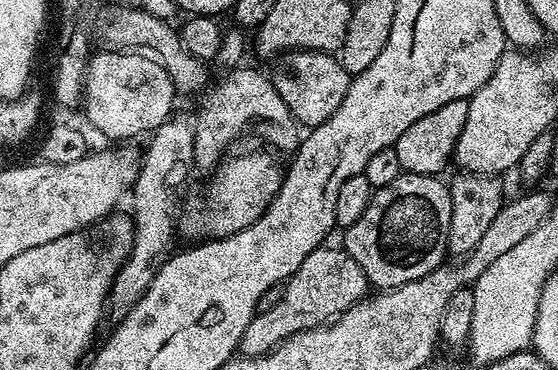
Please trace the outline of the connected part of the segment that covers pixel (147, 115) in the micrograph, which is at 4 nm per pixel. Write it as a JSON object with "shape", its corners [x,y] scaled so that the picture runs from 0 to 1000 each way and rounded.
{"shape":[[[185,135],[174,138],[174,151],[167,149],[163,159],[156,165],[154,192],[151,197],[151,268],[147,273],[147,295],[158,311],[158,324],[181,357],[186,368],[195,368],[201,384],[237,384],[242,368],[253,368],[253,373],[263,370],[267,362],[280,354],[283,341],[290,341],[290,330],[297,330],[303,314],[310,311],[312,289],[308,278],[319,268],[319,251],[315,235],[308,227],[305,200],[299,195],[281,162],[272,159],[271,149],[253,146],[244,135],[217,135],[213,141],[190,141]]]}

